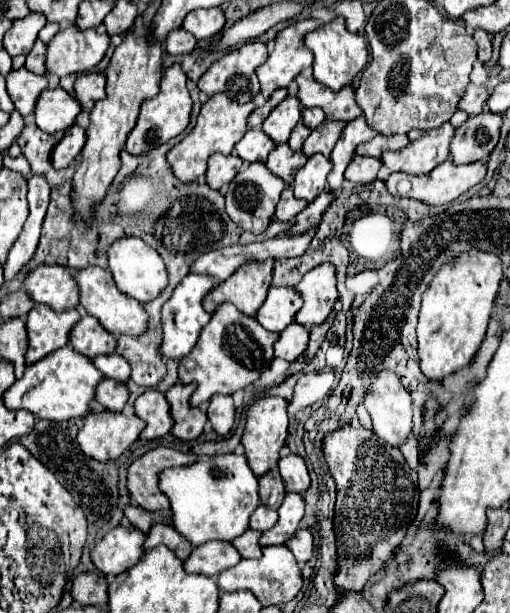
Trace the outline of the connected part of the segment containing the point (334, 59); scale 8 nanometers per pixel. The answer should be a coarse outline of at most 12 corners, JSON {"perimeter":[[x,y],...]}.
{"perimeter":[[343,18],[305,36],[313,78],[341,90],[369,62]]}

